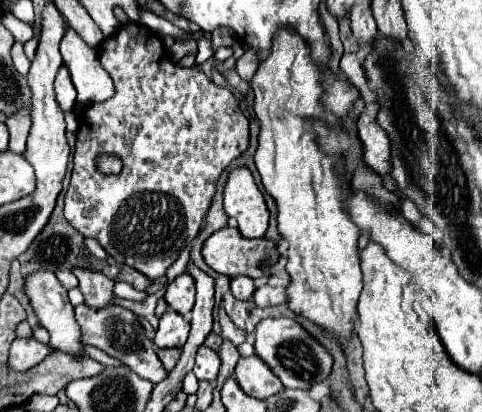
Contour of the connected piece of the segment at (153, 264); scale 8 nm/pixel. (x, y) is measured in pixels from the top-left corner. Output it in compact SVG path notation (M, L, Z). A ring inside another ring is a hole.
M130 22L126 26L120 26L120 30L106 38L100 46L98 46L98 60L102 64L102 68L110 74L110 78L114 80L114 96L104 100L104 102L94 102L94 104L86 104L80 112L80 128L78 128L78 142L76 142L76 152L74 152L74 170L72 170L72 178L70 178L70 186L68 192L64 196L64 216L66 220L82 234L82 236L90 236L96 238L102 248L106 250L108 256L112 256L116 262L132 266L134 270L138 270L140 274L144 274L150 280L162 278L166 274L166 268L178 258L178 252L182 250L182 246L188 246L200 226L202 220L208 212L208 206L212 202L214 196L214 188L216 188L216 180L222 174L222 170L234 160L238 158L246 148L248 148L248 118L242 114L242 110L238 108L238 102L234 98L234 94L226 88L218 88L216 84L212 84L212 80L208 80L198 68L182 68L178 64L172 62L168 50L162 46L160 38L156 34L152 34L148 28ZM106 152L106 154L118 154L122 158L122 174L118 176L106 176L100 174L96 170L96 154Z

